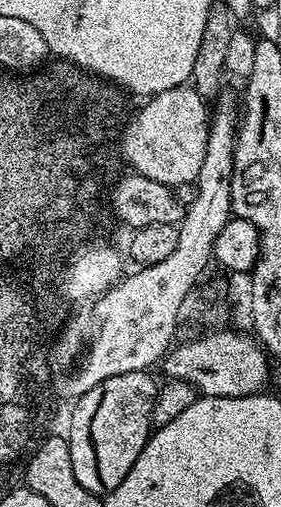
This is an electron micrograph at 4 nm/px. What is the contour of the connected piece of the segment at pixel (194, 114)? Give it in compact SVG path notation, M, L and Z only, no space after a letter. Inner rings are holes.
M190 85L175 87L174 93L163 93L163 97L156 99L146 108L142 115L131 124L131 129L127 130L124 150L127 150L127 157L131 158L130 169L149 180L157 180L172 188L186 182L194 183L195 177L201 172L201 160L205 160L207 135L203 132L203 124L208 120L208 103L200 94L195 93Z

